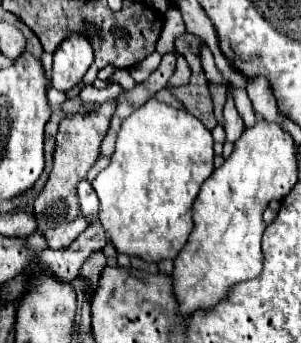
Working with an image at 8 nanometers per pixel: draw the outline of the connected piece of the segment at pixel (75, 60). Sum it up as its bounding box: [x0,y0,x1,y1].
[52,35,94,91]

